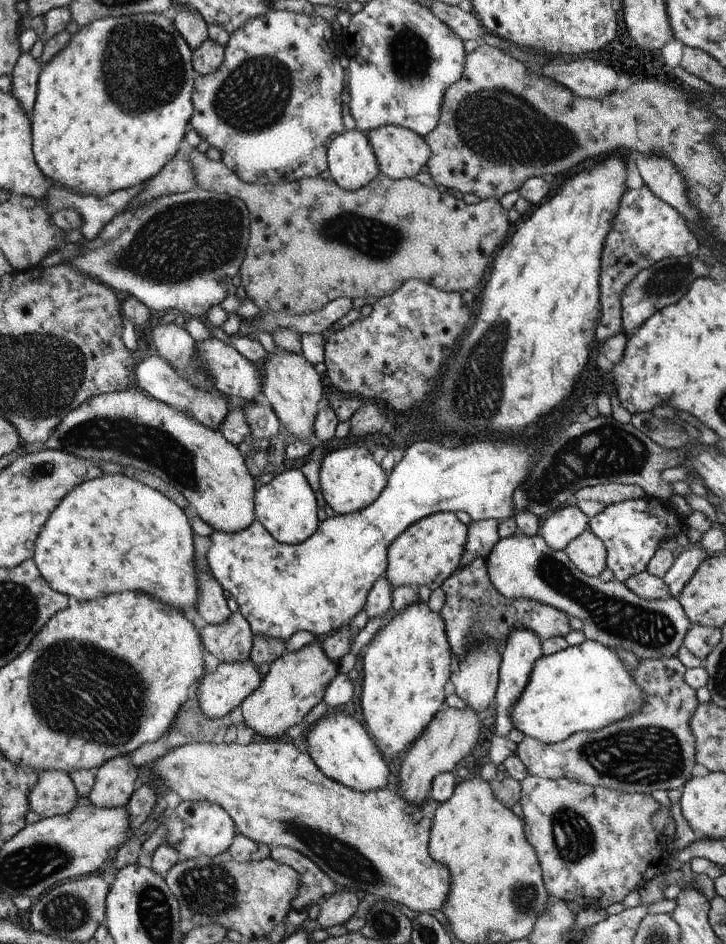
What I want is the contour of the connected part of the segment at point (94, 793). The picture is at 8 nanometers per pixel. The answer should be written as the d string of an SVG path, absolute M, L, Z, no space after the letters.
M129 756L110 759L98 767L98 774L87 802L97 808L121 808L129 804L136 788L136 766L129 762Z

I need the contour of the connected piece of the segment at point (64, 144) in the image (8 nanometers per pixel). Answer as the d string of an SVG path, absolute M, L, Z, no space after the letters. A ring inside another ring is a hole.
M148 13L116 18L101 18L81 27L80 32L72 35L68 46L60 51L50 62L42 65L37 98L32 112L33 152L38 156L38 166L42 172L52 178L56 184L82 195L110 195L118 190L138 186L154 179L173 160L180 148L180 142L186 136L186 126L194 112L192 108L192 90L194 90L194 70L192 70L192 50L186 39L178 32L174 21L163 14Z

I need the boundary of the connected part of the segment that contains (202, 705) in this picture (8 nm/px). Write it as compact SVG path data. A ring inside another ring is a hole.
M252 660L238 663L221 663L216 672L205 674L205 676L195 686L195 696L200 711L208 718L208 720L217 723L218 720L227 719L228 714L233 708L241 705L249 698L259 687L262 680L258 673L258 666L254 665Z

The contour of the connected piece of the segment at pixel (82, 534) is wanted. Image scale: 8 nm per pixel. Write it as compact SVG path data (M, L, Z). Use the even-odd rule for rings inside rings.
M104 474L76 486L46 522L33 560L57 592L88 601L122 590L142 590L180 612L196 608L194 534L180 506L164 493L126 477Z

